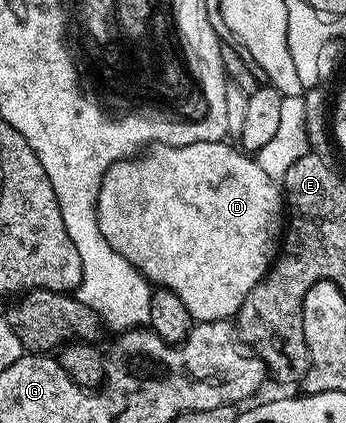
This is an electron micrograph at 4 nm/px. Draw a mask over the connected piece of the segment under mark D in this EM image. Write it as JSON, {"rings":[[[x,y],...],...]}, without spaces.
{"rings":[[[227,140],[195,141],[189,145],[157,143],[145,148],[139,155],[116,161],[104,172],[96,200],[98,227],[102,231],[106,243],[110,243],[110,247],[114,247],[114,251],[118,251],[118,255],[125,257],[143,277],[148,278],[153,286],[174,291],[174,295],[178,295],[182,299],[182,303],[186,303],[186,311],[190,311],[193,322],[196,323],[227,321],[235,318],[236,314],[240,312],[246,295],[250,295],[253,287],[268,274],[268,268],[276,259],[282,240],[282,230],[286,225],[286,202],[282,196],[281,186],[273,181],[270,175],[266,175],[266,171],[262,171],[255,156],[241,151],[235,144],[232,144],[233,146],[228,144]]]}

